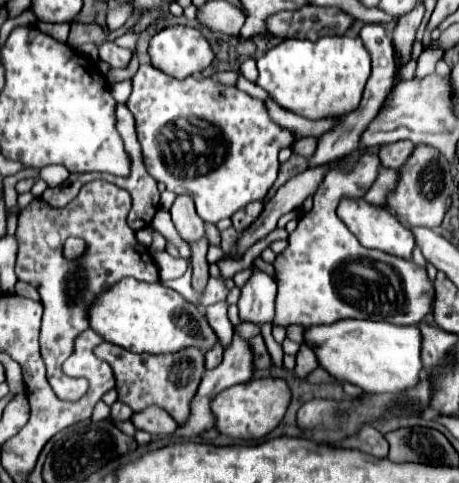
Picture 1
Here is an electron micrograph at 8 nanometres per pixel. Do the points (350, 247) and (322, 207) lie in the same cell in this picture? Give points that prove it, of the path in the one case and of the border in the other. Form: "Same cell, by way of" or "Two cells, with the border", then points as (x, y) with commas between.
Same cell, by way of (336, 227)

